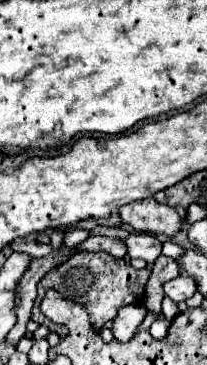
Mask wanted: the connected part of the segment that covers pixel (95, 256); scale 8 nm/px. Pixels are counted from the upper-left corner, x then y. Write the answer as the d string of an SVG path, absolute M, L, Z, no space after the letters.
M73 253L65 263L57 265L55 269L51 269L41 281L39 281L39 295L37 301L33 305L33 315L31 319L47 325L51 331L57 331L61 337L67 337L65 327L63 325L55 325L53 321L49 321L41 311L39 311L39 301L43 299L47 289L59 289L61 293L69 295L77 301L83 301L87 305L89 317L91 317L91 325L95 329L103 329L105 323L113 321L117 317L117 311L125 305L143 301L143 293L145 293L145 283L149 279L149 269L133 269L125 259L115 259L109 253Z

